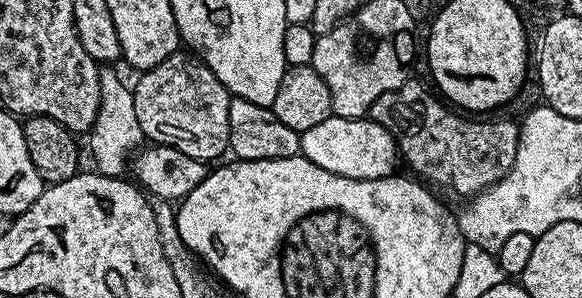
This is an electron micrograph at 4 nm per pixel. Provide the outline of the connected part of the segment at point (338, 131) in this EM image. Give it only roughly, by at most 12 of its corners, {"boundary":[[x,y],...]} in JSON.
{"boundary":[[331,116],[300,131],[311,164],[392,178],[397,141],[378,122]]}

